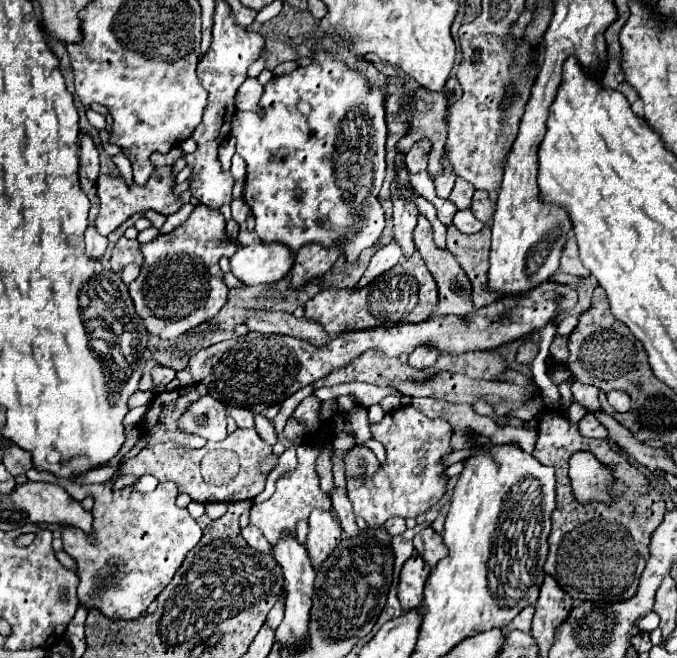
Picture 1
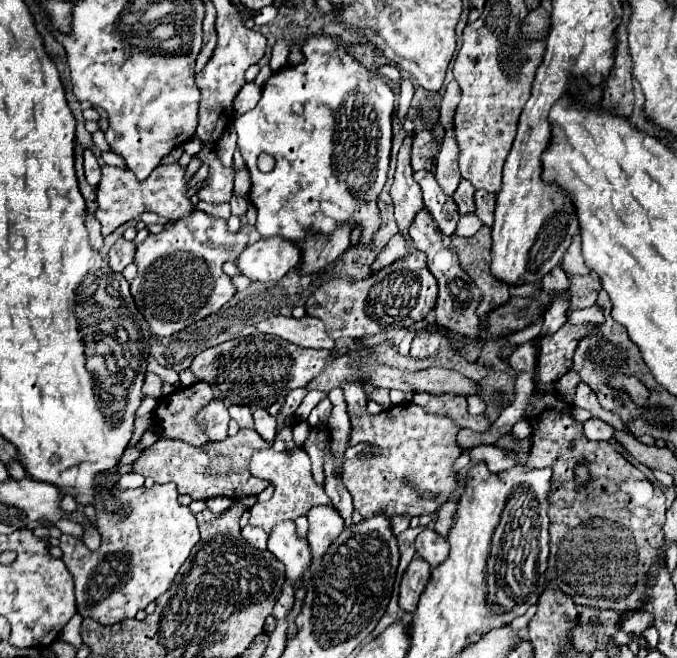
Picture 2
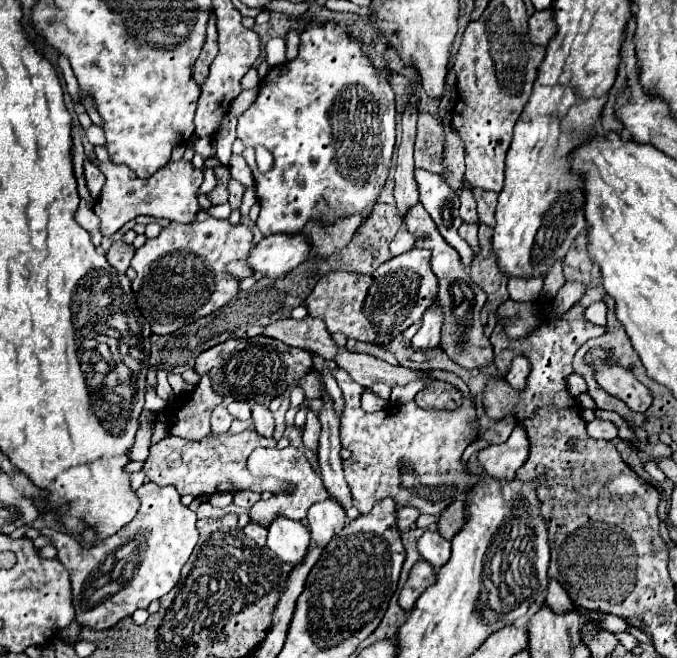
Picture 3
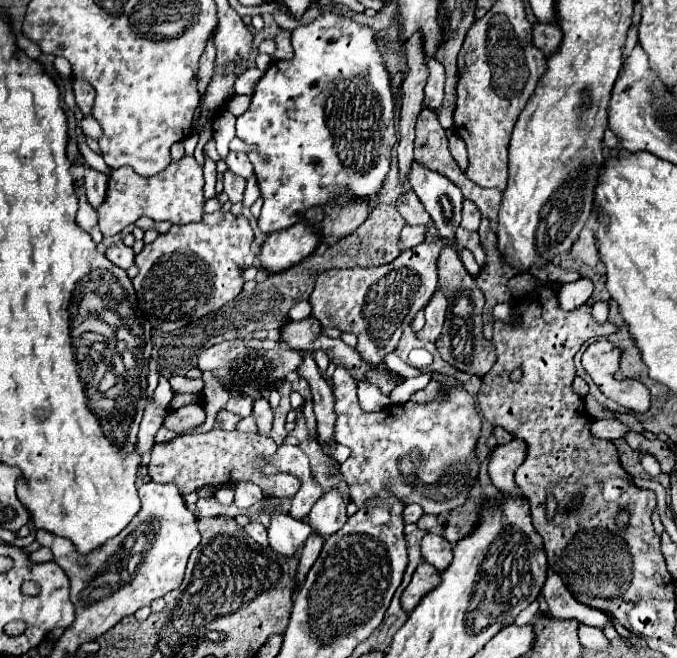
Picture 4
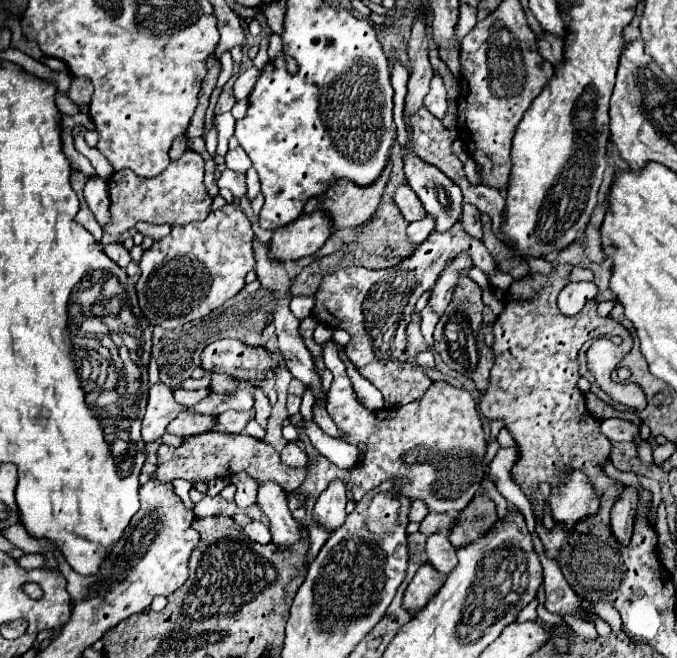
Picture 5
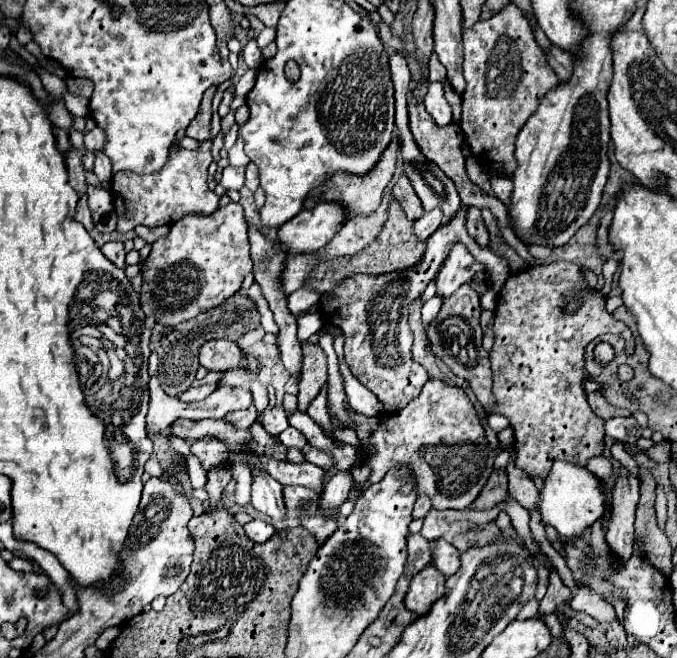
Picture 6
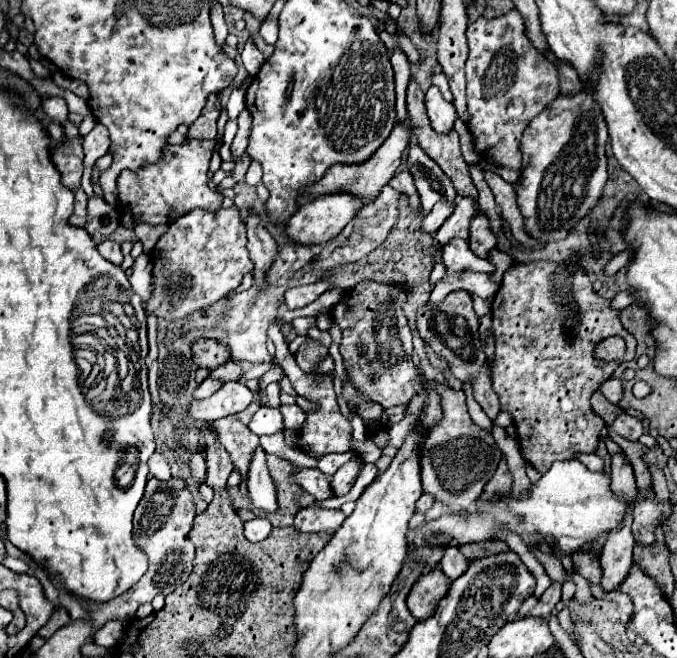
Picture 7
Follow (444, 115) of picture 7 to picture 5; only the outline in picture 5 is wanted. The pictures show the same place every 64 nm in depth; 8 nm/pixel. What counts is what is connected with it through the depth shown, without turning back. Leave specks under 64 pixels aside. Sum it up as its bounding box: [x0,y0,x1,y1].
[424,74,446,118]

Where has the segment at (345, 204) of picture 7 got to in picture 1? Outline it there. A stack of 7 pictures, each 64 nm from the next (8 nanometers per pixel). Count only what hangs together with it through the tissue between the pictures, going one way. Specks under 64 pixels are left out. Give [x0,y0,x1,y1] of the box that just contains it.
[230,244,294,286]

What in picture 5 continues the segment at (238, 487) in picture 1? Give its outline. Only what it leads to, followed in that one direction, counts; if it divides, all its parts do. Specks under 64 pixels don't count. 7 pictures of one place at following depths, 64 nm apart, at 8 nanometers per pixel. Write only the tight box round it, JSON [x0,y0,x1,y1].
[154,430,306,494]

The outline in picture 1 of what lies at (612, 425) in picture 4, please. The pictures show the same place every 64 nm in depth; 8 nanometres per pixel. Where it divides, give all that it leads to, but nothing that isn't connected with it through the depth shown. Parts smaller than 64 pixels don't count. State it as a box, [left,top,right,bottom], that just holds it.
[578,412,608,438]

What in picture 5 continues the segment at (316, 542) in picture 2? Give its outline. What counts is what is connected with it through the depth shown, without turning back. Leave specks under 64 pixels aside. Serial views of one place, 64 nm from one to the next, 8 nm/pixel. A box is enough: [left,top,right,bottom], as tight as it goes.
[312,480,346,532]

